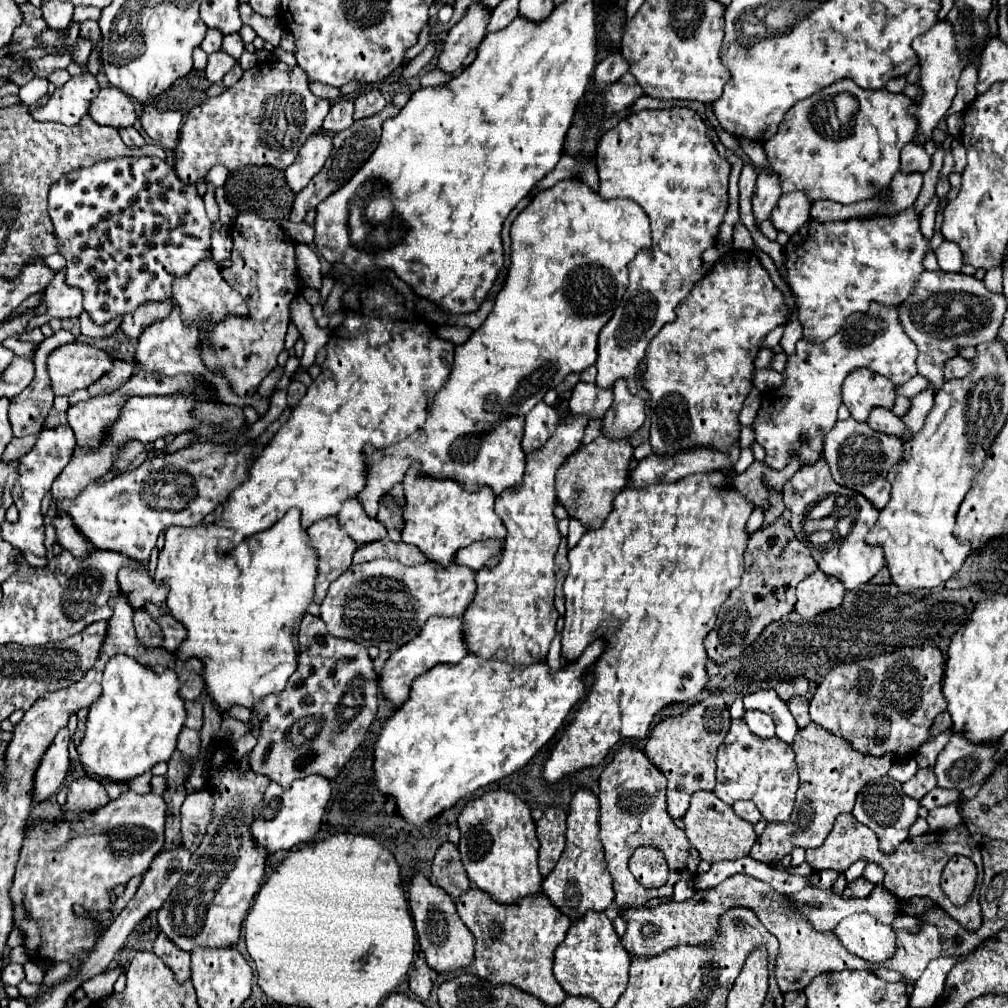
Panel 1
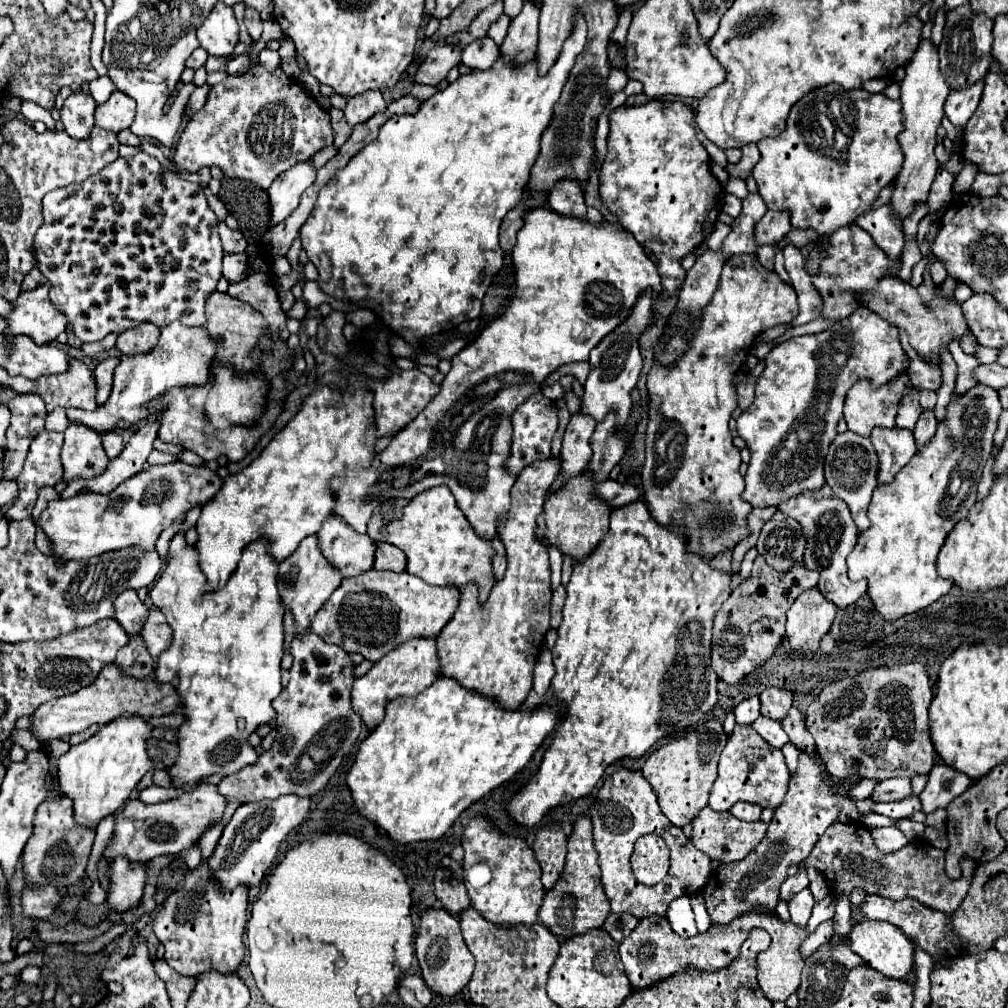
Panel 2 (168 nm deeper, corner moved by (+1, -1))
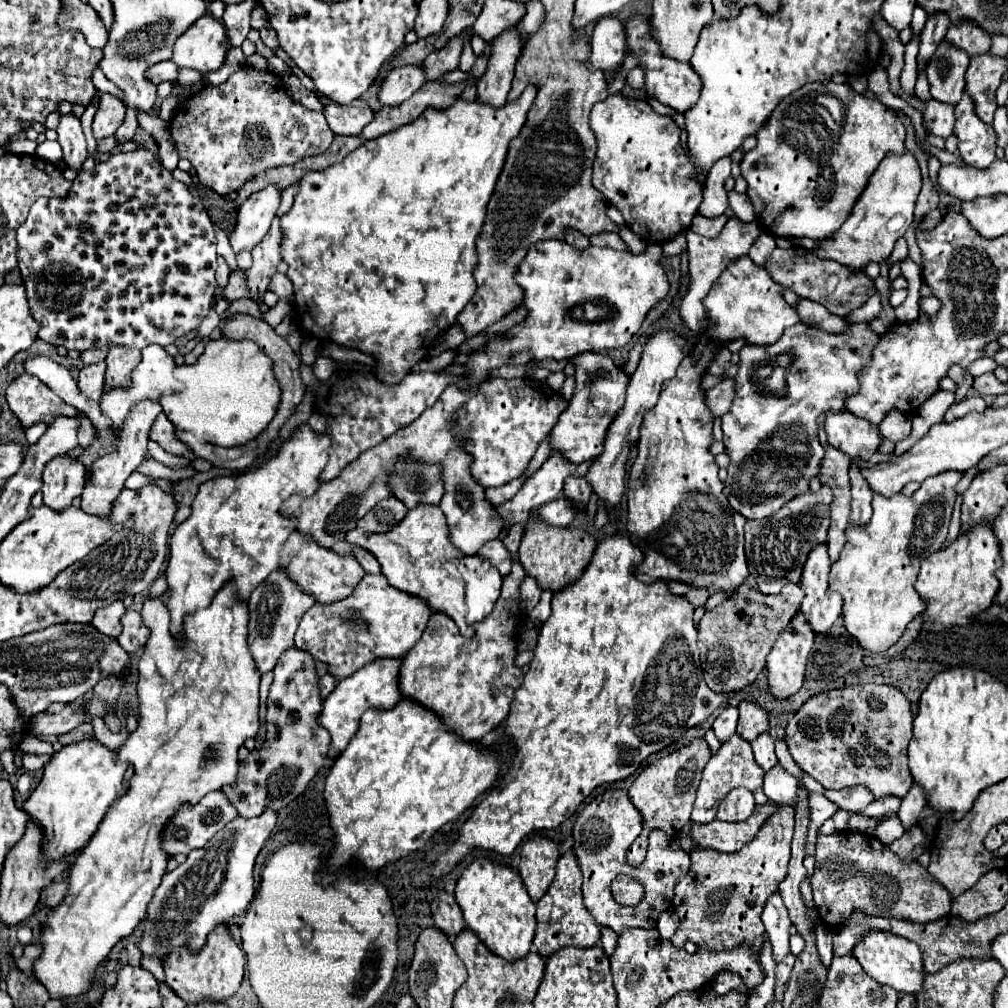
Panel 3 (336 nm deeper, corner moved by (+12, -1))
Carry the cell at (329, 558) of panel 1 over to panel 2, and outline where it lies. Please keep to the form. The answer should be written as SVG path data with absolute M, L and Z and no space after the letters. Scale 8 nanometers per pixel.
M314 535L302 539L300 547L286 561L280 563L278 593L280 593L280 601L282 601L284 609L290 611L294 617L294 635L306 633L306 629L310 627L310 621L314 619L318 609L322 609L322 605L330 599L330 595L334 593L334 589L340 583L342 583L342 577L338 577L338 573L334 573L334 569L330 571L330 565L326 565L326 559L318 553L318 543L316 543Z

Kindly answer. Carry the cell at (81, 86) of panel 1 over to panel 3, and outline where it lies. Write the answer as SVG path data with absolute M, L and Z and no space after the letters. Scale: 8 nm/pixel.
M73 113L61 115L57 133L59 133L57 141L63 147L63 159L67 167L81 169L83 161L87 159L87 141L81 127L81 119L75 117Z

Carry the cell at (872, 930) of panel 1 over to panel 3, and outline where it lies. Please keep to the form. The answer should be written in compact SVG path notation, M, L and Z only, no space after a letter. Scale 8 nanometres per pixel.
M867 931L853 947L851 955L861 963L861 967L881 985L889 985L899 993L919 993L923 981L923 959L921 951L913 941L899 937L889 931Z

